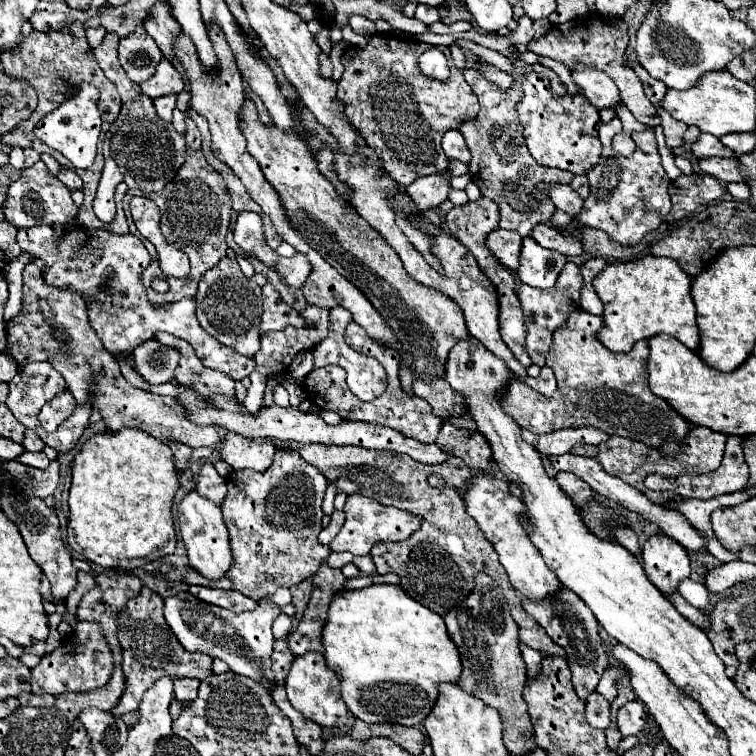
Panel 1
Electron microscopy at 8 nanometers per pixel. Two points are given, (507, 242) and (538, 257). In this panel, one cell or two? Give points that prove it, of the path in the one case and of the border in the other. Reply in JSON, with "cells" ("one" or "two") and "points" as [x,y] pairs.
{"cells":"two","points":[[513,271],[516,270],[516,268],[519,266],[522,237]]}

